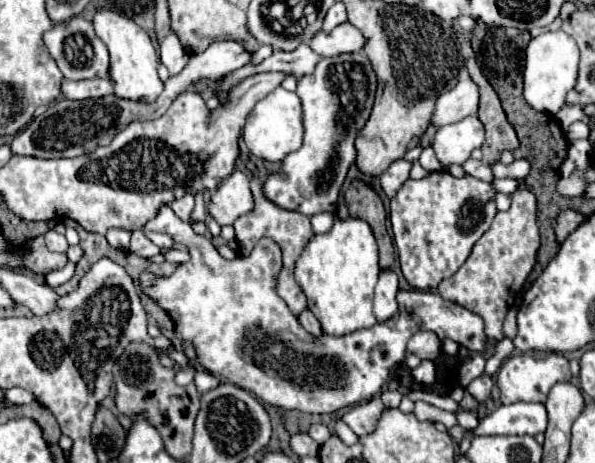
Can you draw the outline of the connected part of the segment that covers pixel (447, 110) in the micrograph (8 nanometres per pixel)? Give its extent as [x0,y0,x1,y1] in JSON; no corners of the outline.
[432,78,478,128]

